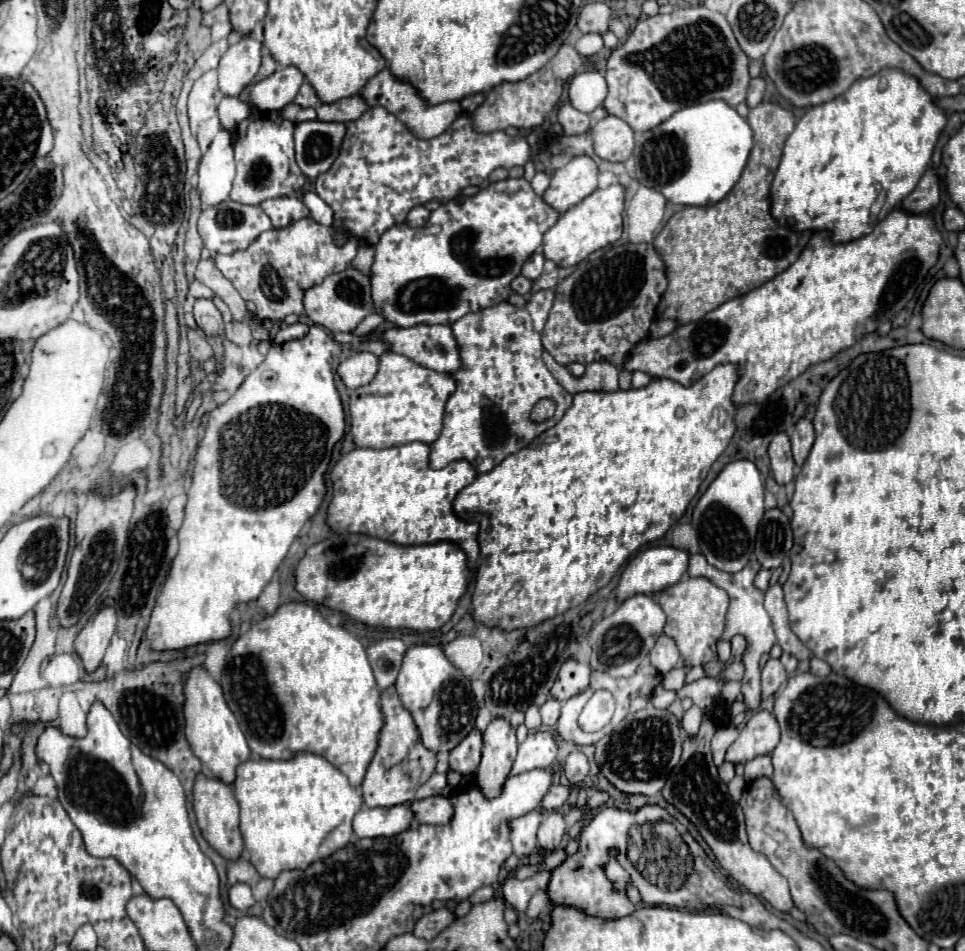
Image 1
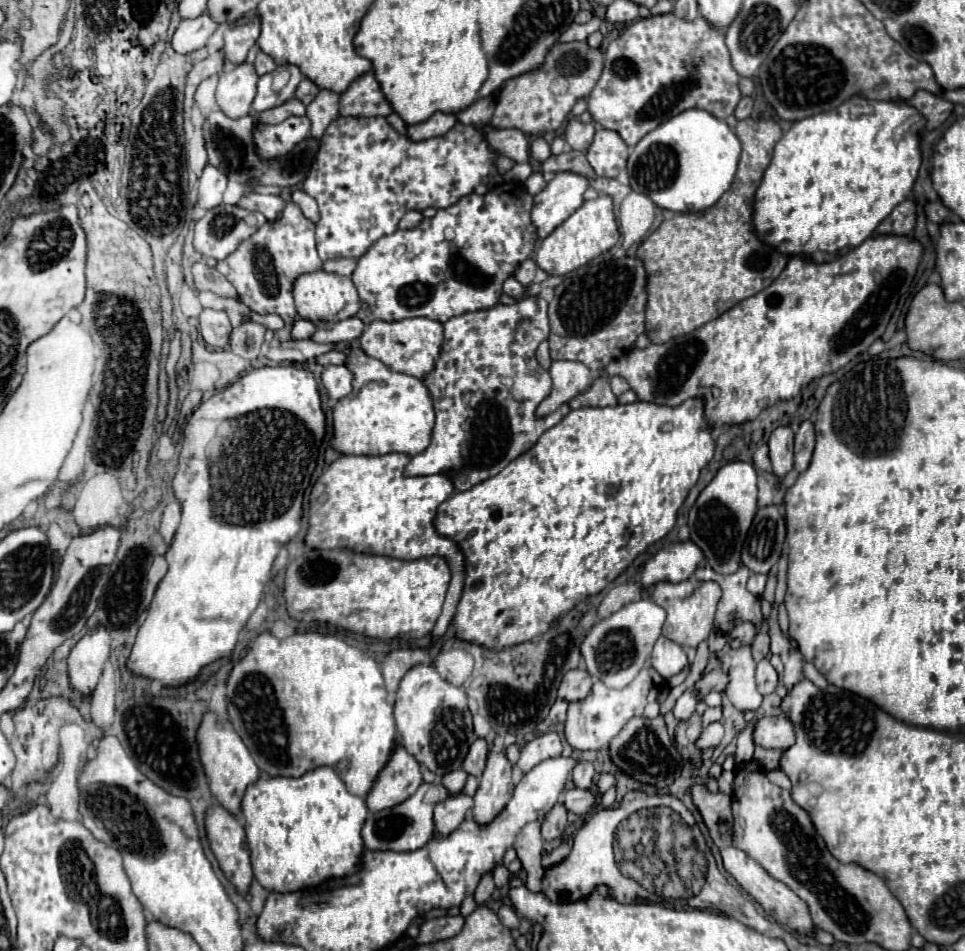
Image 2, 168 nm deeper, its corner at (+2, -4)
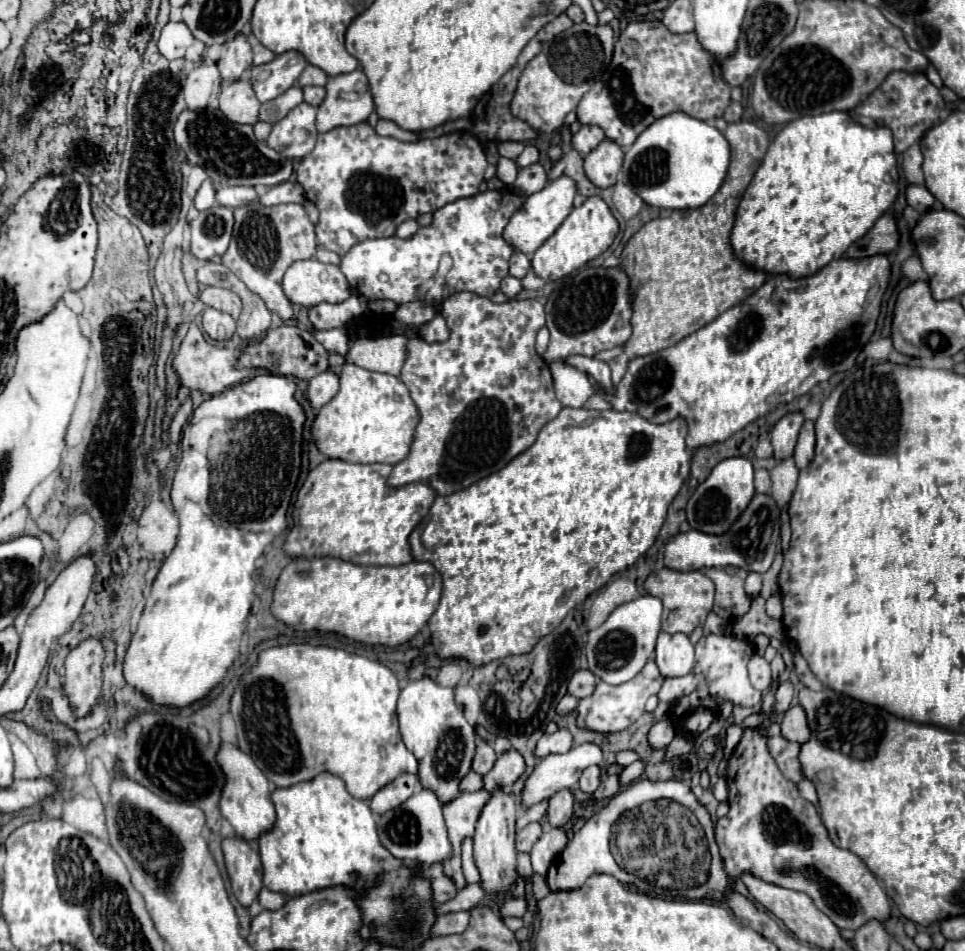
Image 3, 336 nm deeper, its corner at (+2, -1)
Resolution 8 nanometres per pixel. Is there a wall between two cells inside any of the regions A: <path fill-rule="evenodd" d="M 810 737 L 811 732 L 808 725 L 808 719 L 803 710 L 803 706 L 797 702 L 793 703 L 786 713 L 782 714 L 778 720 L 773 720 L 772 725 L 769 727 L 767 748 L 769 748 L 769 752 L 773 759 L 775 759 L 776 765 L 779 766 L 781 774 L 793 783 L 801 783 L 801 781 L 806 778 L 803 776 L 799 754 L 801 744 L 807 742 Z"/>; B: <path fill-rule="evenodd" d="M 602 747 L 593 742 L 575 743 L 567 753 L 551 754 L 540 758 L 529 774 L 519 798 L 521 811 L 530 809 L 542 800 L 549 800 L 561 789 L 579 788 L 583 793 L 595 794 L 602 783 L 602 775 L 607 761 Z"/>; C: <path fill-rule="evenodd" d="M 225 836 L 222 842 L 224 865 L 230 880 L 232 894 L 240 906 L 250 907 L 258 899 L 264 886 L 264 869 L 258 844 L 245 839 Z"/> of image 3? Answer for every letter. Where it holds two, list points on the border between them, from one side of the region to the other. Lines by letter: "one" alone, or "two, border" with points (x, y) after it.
A: two, border (778, 719), (781, 733), (787, 739), (800, 744)
B: two, border (603, 767), (597, 764), (589, 766), (580, 775), (577, 787)
C: one

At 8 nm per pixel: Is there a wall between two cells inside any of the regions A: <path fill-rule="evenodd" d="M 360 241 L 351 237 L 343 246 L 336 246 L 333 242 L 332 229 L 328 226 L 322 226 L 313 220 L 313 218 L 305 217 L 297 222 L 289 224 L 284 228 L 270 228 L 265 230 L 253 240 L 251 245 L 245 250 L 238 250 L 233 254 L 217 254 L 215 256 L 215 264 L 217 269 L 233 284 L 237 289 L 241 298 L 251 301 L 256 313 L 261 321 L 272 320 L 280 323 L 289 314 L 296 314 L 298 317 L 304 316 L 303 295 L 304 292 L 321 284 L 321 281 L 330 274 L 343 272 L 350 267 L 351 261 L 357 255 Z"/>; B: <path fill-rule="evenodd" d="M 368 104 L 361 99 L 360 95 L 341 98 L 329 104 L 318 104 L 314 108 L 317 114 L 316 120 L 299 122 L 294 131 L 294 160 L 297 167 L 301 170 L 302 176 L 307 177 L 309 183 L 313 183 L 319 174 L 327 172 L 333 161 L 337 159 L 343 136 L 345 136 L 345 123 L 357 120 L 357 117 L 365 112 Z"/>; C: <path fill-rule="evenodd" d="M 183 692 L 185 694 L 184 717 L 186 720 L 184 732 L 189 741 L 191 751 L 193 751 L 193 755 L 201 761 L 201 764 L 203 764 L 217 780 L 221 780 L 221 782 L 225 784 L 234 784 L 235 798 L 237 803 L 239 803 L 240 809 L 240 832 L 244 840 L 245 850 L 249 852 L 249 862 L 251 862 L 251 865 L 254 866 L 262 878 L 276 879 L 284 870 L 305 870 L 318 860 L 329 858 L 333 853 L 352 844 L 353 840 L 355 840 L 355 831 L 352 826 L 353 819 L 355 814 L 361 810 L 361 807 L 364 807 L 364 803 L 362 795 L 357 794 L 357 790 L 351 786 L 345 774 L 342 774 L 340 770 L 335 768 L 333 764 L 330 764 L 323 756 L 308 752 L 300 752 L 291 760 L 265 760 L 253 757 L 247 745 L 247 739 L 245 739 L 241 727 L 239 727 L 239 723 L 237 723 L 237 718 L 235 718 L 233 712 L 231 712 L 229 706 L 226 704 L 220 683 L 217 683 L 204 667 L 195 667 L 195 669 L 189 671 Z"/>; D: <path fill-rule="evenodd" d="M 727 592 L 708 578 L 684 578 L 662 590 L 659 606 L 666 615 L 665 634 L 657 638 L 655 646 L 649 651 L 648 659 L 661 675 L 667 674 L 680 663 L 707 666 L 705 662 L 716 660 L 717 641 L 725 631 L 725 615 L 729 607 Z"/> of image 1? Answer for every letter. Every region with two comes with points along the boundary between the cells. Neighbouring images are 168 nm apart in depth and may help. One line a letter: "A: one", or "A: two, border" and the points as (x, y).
A: one
B: two, border (316, 120), (330, 121), (344, 123)
C: two, border (253, 757), (246, 759), (235, 769), (234, 783)
D: two, border (665, 634), (676, 644), (681, 661)

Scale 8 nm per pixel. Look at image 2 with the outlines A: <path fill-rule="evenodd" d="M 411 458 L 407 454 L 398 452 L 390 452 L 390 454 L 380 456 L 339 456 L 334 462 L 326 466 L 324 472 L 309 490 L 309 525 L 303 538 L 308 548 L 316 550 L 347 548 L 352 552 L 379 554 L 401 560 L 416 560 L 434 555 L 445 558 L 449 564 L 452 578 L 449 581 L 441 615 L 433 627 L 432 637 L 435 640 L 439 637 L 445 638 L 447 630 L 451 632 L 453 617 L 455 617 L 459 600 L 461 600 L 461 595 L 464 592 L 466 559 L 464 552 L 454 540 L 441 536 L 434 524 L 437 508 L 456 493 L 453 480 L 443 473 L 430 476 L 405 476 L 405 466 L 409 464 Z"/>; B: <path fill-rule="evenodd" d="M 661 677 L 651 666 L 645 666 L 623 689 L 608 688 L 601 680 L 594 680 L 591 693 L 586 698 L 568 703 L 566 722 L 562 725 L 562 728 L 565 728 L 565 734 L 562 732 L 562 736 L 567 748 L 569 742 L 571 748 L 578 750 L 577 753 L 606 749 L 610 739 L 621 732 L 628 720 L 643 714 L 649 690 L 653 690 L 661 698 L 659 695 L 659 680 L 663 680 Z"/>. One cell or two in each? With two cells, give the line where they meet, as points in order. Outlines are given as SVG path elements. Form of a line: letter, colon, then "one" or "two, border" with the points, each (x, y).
A: one
B: one

